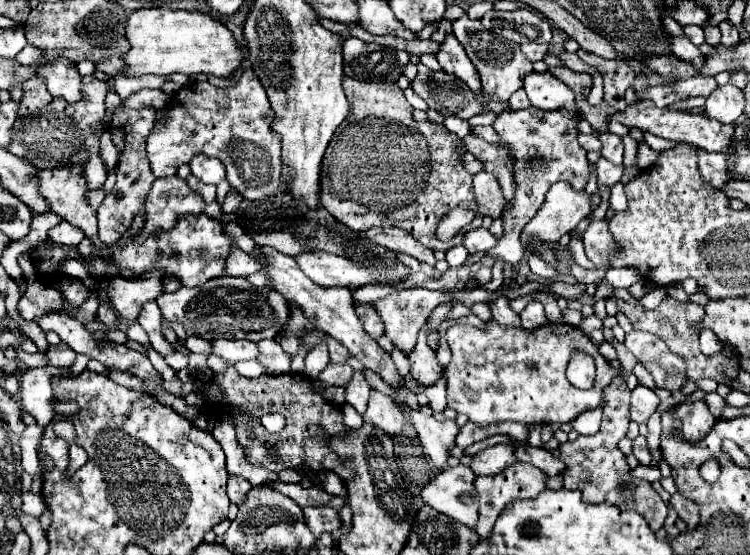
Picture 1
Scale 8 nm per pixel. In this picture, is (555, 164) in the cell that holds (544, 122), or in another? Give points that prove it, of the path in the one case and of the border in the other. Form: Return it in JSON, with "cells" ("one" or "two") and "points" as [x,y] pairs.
{"cells":"one","points":[[563,163]]}

